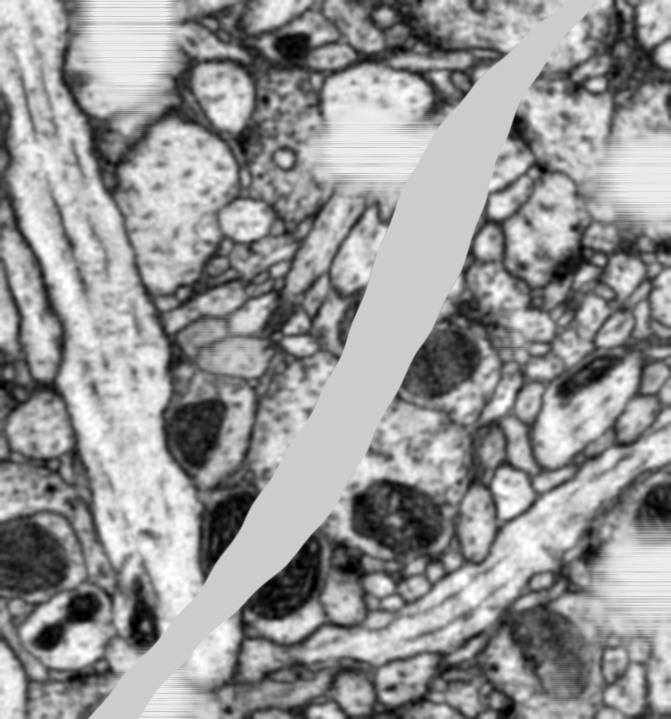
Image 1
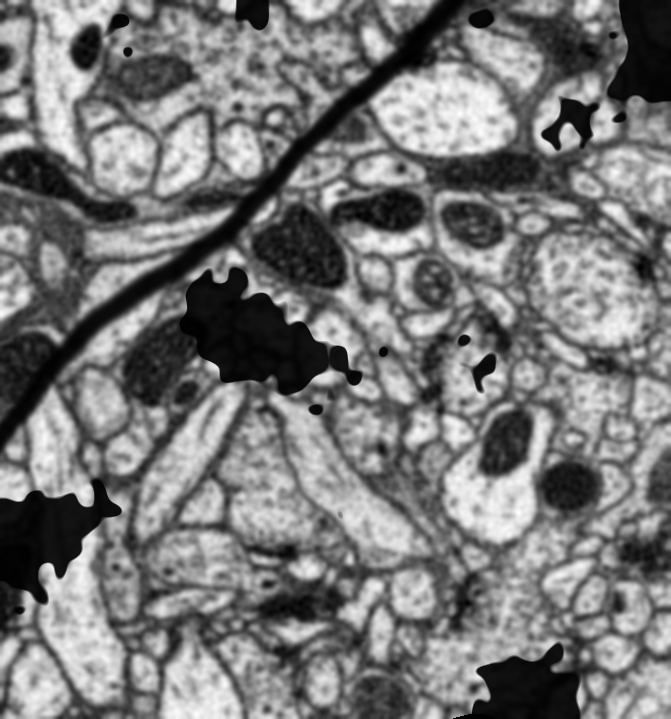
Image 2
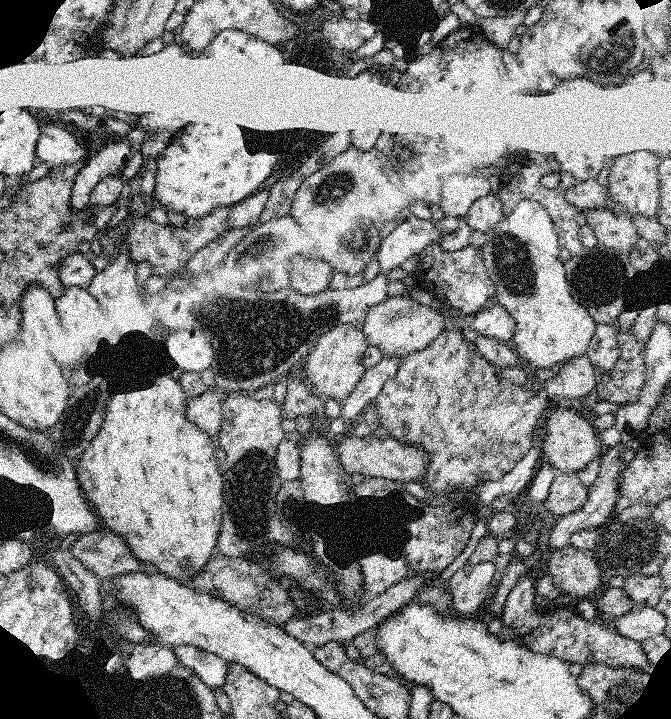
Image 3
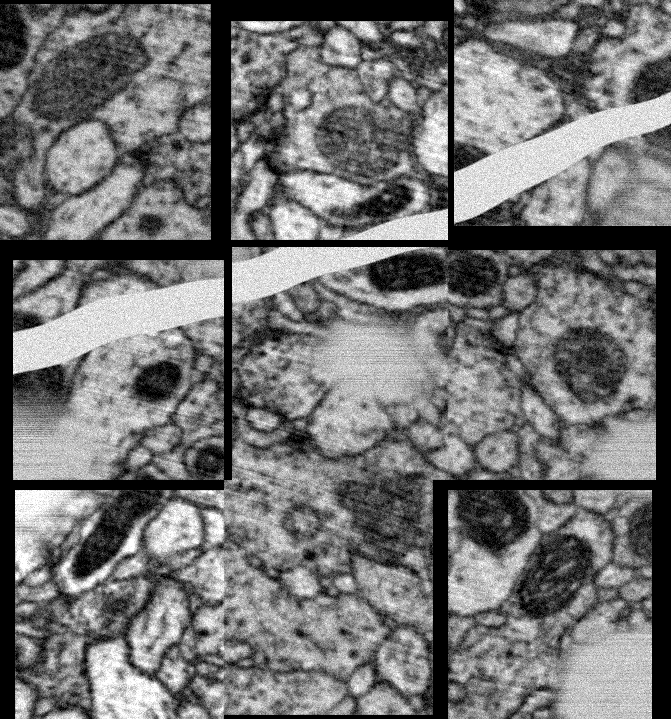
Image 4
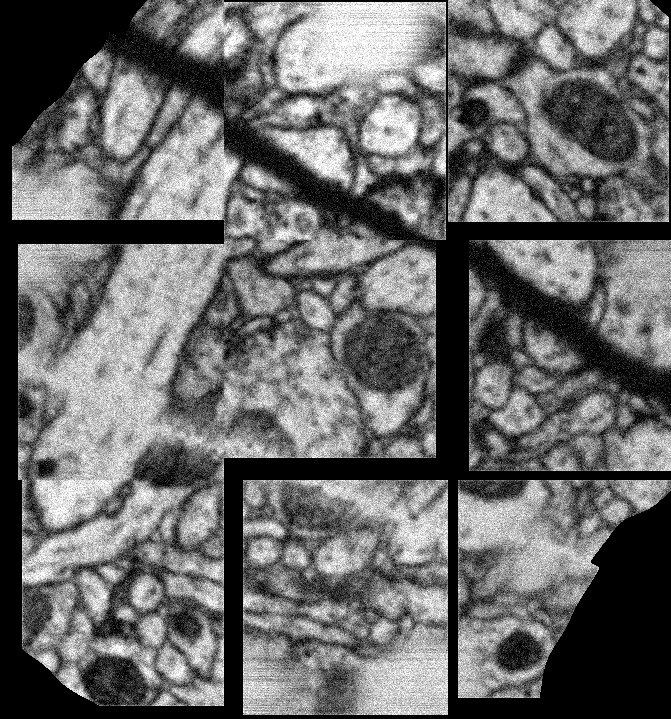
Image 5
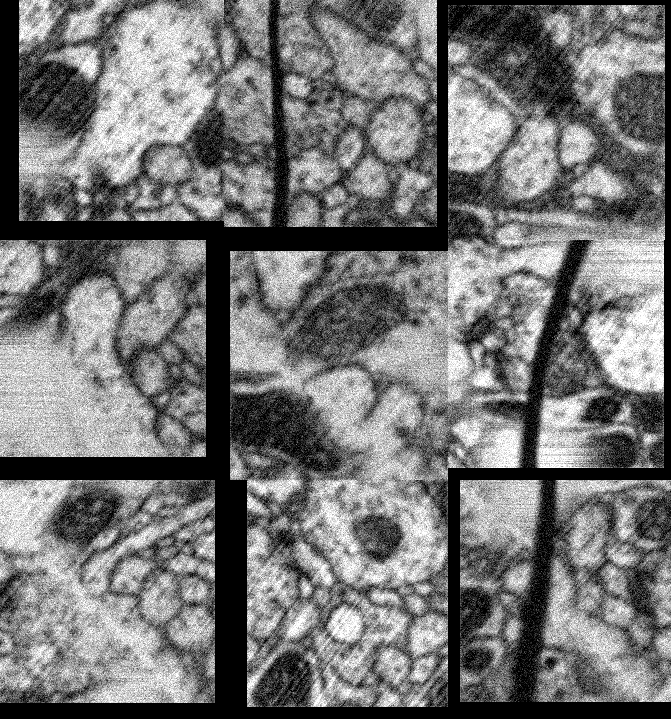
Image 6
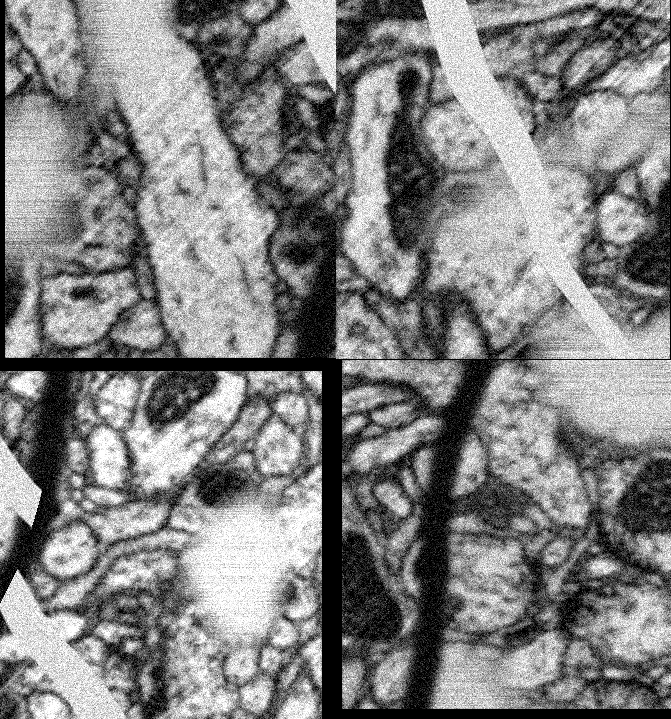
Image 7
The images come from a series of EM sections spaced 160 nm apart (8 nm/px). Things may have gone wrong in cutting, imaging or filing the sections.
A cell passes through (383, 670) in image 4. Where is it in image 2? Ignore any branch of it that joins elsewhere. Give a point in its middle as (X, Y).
(414, 595)

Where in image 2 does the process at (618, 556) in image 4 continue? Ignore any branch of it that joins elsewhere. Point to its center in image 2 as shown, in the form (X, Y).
(661, 474)

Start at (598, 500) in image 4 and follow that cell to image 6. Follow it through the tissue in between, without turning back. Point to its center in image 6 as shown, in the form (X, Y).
(392, 665)

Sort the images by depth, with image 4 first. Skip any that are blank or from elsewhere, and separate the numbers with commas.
4, 6, 2, 3, 7, 5, 1

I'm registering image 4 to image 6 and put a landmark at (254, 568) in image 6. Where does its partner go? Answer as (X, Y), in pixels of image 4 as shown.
(466, 380)

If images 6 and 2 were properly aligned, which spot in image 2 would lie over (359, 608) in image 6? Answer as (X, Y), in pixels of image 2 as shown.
(575, 385)

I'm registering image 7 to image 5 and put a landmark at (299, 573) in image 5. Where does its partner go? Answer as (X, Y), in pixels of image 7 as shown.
(61, 574)

